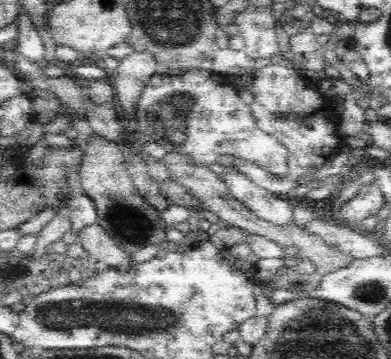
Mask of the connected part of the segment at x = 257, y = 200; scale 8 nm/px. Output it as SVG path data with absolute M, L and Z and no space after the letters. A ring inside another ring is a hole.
M235 167L226 168L220 177L230 186L234 198L240 200L256 217L277 225L295 225L294 208L288 197L280 197L254 185L250 178Z

